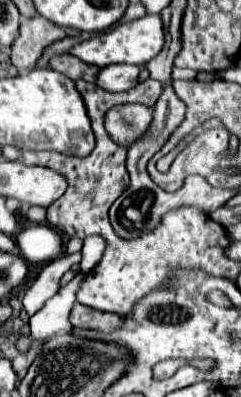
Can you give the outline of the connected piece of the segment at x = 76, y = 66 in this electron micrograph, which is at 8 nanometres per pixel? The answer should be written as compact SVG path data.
M63 54L63 56L55 56L51 60L51 68L65 74L71 80L87 80L87 82L95 82L97 74L99 74L99 66L93 64L85 64L81 62L77 56L73 54Z

